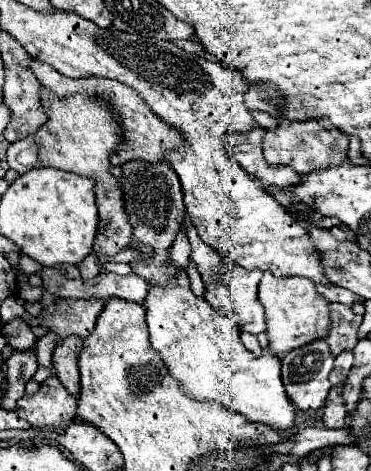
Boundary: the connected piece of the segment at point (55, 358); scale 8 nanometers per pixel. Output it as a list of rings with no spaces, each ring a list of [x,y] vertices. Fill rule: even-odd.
[[[72,335],[58,343],[52,355],[52,369],[60,383],[74,395],[80,391],[80,375],[78,375],[78,355],[82,351],[82,339]]]

